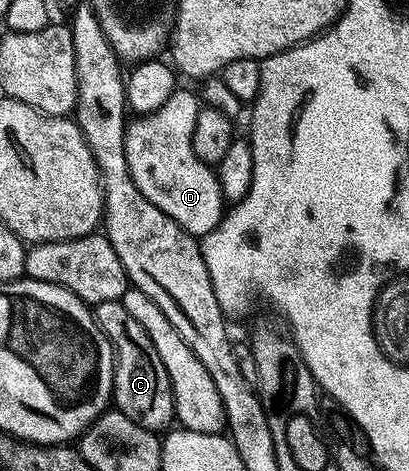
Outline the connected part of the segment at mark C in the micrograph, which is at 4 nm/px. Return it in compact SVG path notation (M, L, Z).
M120 301L95 304L94 316L99 334L114 348L111 402L115 410L149 429L167 428L167 423L174 419L172 387L168 384L168 375L146 329L142 329L142 325L138 325L138 321L126 313Z

